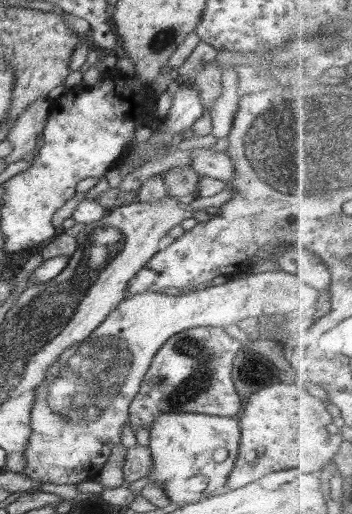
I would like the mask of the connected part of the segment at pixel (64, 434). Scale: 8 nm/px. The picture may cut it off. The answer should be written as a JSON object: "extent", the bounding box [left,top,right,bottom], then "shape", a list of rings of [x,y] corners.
{"extent":[22,268,326,484],"shape":[[[277,268],[273,271],[257,273],[256,275],[250,274],[248,278],[234,276],[232,280],[229,280],[222,285],[200,287],[199,289],[190,291],[188,294],[182,293],[178,296],[172,296],[160,292],[148,292],[134,294],[124,298],[118,303],[118,305],[116,305],[116,309],[108,315],[108,318],[92,334],[88,335],[84,341],[80,341],[80,343],[68,347],[64,353],[61,353],[60,357],[56,359],[56,363],[52,364],[52,367],[48,367],[48,373],[44,375],[42,383],[36,387],[34,391],[36,401],[34,401],[32,405],[30,419],[32,435],[30,435],[27,445],[24,447],[25,467],[22,473],[26,474],[28,478],[32,478],[32,480],[40,481],[42,483],[79,484],[90,479],[96,479],[99,472],[104,468],[105,463],[108,461],[114,445],[116,445],[118,441],[122,443],[122,425],[129,421],[129,405],[138,393],[138,390],[144,381],[147,369],[152,363],[152,359],[154,359],[156,352],[172,337],[172,335],[179,334],[182,331],[194,327],[222,327],[222,325],[230,325],[230,323],[236,323],[236,321],[246,319],[246,317],[262,317],[264,320],[268,320],[276,319],[278,317],[289,317],[292,313],[304,313],[304,311],[316,315],[322,311],[325,306],[326,301],[324,301],[320,290],[310,285],[306,279],[300,281],[297,277],[292,277],[292,274],[286,273]]]}

